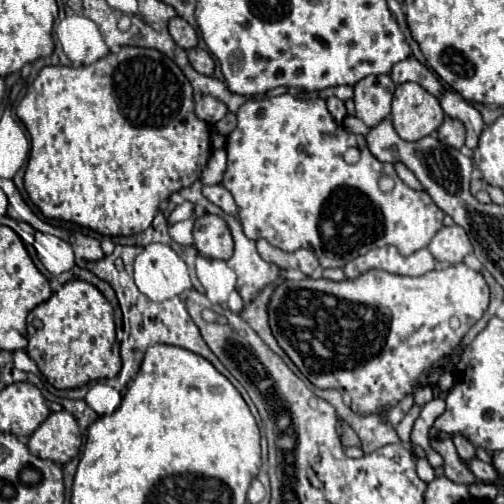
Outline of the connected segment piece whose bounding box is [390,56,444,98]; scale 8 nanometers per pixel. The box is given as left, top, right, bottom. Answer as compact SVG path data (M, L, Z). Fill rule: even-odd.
M414 56L398 62L394 68L392 68L392 80L396 84L404 84L404 82L416 82L420 84L422 88L426 88L430 94L434 94L436 98L440 98L444 94L444 86L442 82L438 80L438 76L428 70L426 66L422 66Z

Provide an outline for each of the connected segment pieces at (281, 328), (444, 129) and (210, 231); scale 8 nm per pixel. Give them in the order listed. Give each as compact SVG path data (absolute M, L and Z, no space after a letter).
M454 264L442 270L430 270L418 278L368 270L354 280L344 278L340 282L326 278L284 280L270 296L268 318L280 348L316 388L346 390L352 398L350 408L354 412L362 416L380 414L384 418L384 412L394 408L398 400L414 394L420 374L428 372L440 358L450 356L462 344L462 338L482 318L486 308L488 284L482 274L466 264Z
M446 118L442 122L442 126L438 128L438 140L446 146L452 146L452 148L462 148L464 136L466 136L464 124L460 120L454 120L454 118Z
M204 214L194 224L194 246L200 256L228 260L234 252L232 234L220 216Z

